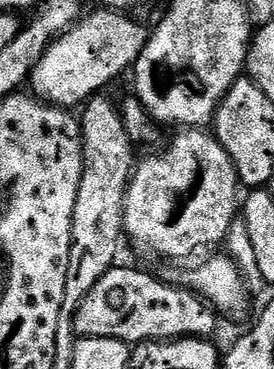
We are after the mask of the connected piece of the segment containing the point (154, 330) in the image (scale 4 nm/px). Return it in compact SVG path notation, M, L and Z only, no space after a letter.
M113 266L102 278L98 278L98 286L86 294L82 306L78 306L76 315L72 317L77 337L114 338L124 344L135 346L158 340L186 340L189 338L215 337L218 313L208 301L201 296L175 283L167 284L148 272L139 272L136 268L120 268Z

